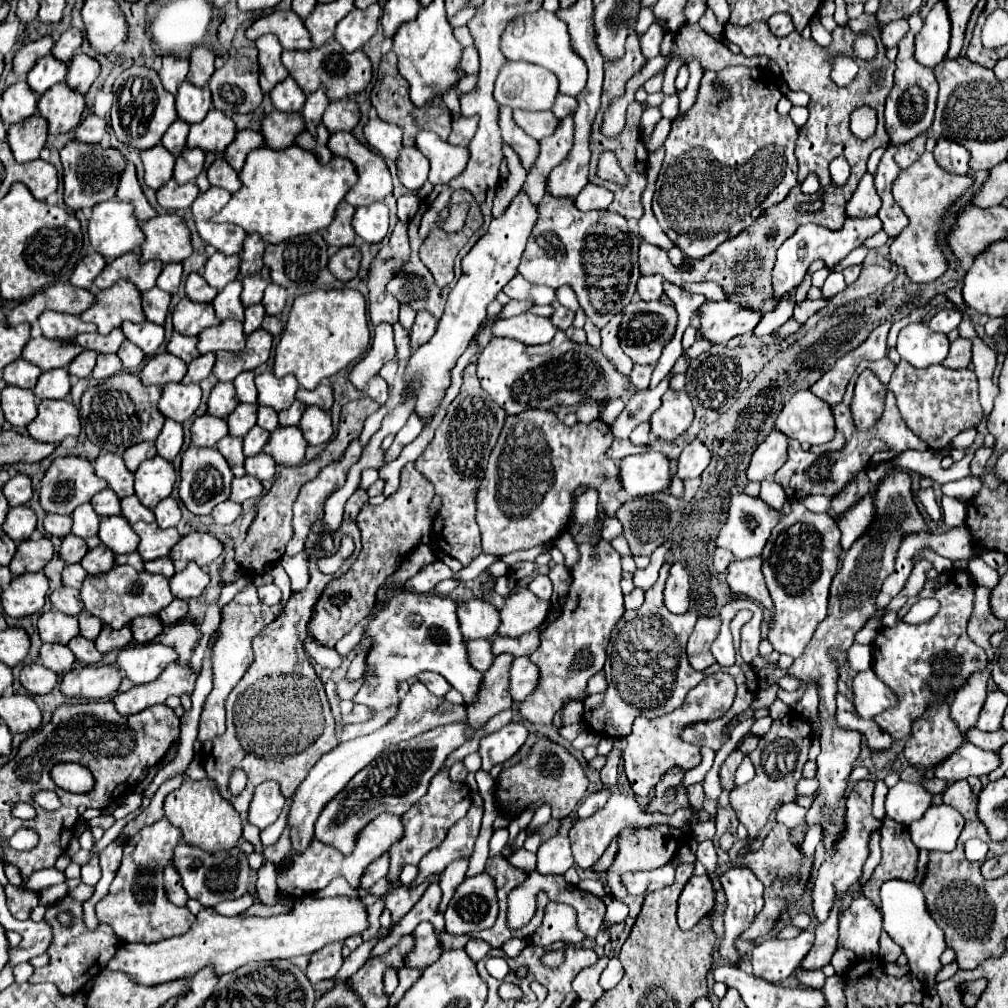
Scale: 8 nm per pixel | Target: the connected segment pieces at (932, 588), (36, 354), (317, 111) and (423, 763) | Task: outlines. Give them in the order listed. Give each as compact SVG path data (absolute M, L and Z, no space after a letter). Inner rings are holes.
M965 569L943 571L935 581L927 581L923 591L911 597L899 611L899 619L923 597L935 597L941 603L939 613L921 625L907 625L903 621L893 629L881 629L873 639L873 671L877 677L897 693L897 709L889 709L875 717L881 729L889 731L897 741L905 741L911 735L913 723L941 699L959 691L967 679L987 667L987 653L977 647L967 635L967 623L973 613L975 583Z
M47 337L31 339L23 349L23 359L37 365L43 371L57 369L57 367L69 367L69 363L81 353L81 345L77 343L63 343L63 341L51 341Z
M317 91L317 93L311 93L309 97L307 97L307 103L305 103L305 107L303 107L303 117L305 117L305 123L307 123L307 131L311 133L311 135L315 135L317 131L317 125L321 123L321 117L323 117L323 113L325 113L325 109L327 109L327 105L329 105L329 97L325 95L325 91Z
M443 725L385 749L375 761L361 769L333 801L329 801L329 807L325 807L317 819L315 837L341 851L353 851L359 833L377 815L387 811L401 817L407 813L413 803L427 793L429 781L439 773L449 753L463 743L463 725Z

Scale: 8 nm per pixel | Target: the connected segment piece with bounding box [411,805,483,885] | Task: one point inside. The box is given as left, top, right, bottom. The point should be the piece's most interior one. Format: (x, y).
(460, 841)

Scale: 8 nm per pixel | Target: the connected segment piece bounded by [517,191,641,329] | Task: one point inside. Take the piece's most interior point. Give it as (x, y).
(593, 253)

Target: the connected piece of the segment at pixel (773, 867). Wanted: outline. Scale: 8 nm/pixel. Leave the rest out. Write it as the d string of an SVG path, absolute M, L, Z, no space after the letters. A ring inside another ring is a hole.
M777 823L771 829L771 833L765 837L765 845L753 851L753 857L749 857L749 865L753 865L753 873L757 873L757 879L765 885L765 895L763 895L765 907L753 919L753 925L741 935L743 941L755 941L759 937L771 935L775 929L775 923L781 919L781 911L803 897L803 891L811 877L813 857L805 857L801 847L791 841L791 829L783 823Z

